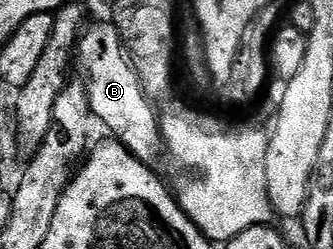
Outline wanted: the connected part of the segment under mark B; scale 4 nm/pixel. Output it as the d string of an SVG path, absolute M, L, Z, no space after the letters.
M112 22L105 24L90 23L81 34L75 53L75 68L81 71L89 95L89 110L110 128L112 139L144 164L156 165L156 160L163 156L163 141L159 116L153 113L149 100L145 97L146 89L140 75L133 69L129 53L121 40L119 30Z

